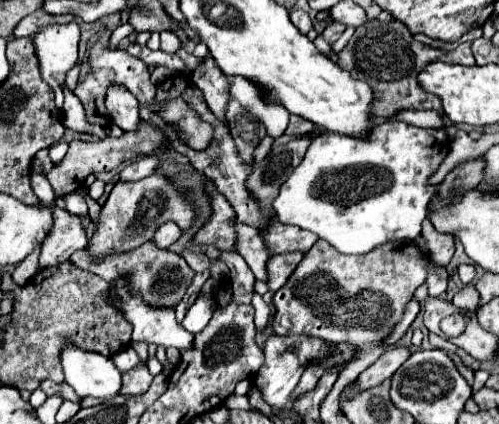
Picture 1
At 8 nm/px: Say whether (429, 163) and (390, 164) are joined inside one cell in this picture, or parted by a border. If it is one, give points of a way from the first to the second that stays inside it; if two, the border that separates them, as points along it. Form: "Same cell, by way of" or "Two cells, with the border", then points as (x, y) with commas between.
Same cell, by way of (412, 157)

